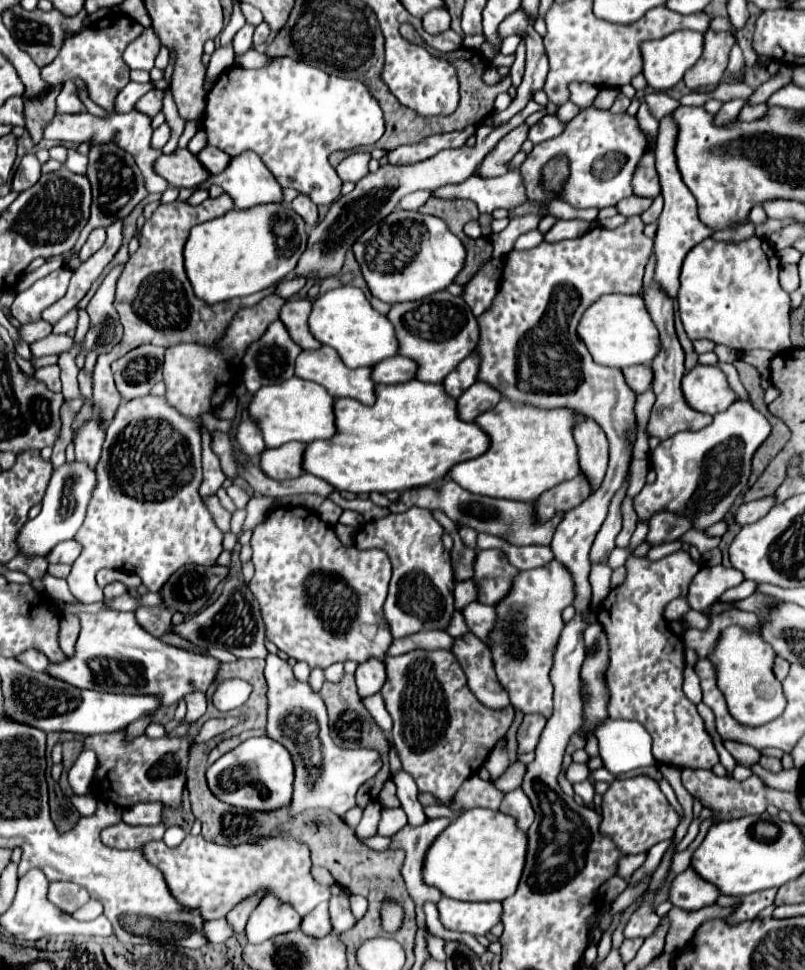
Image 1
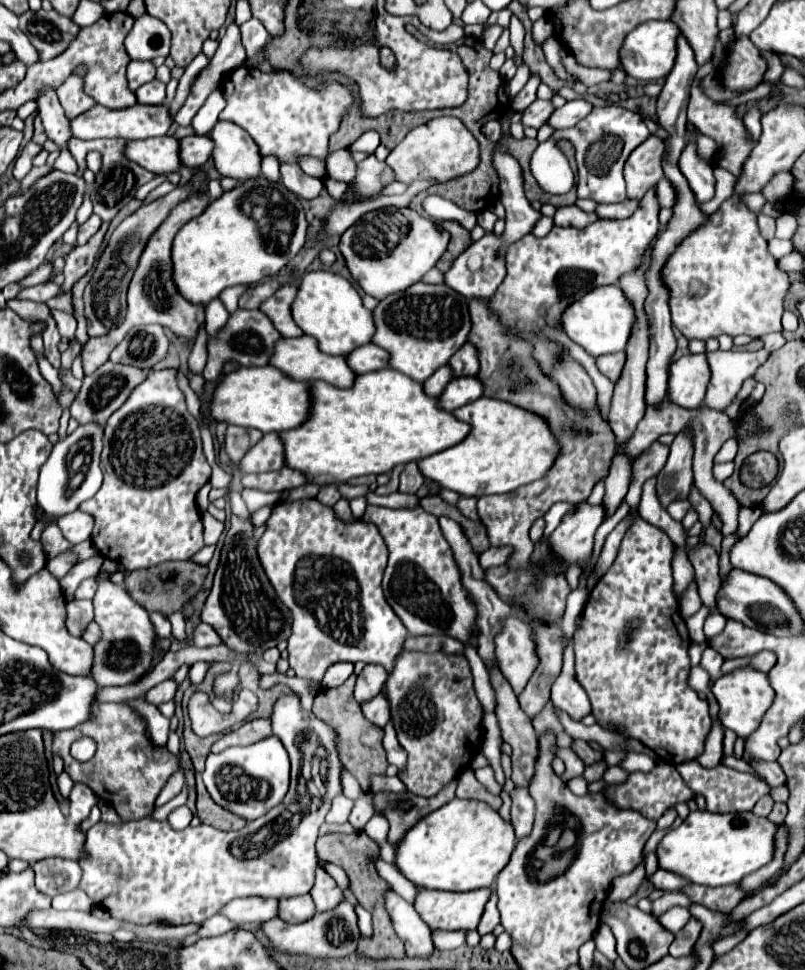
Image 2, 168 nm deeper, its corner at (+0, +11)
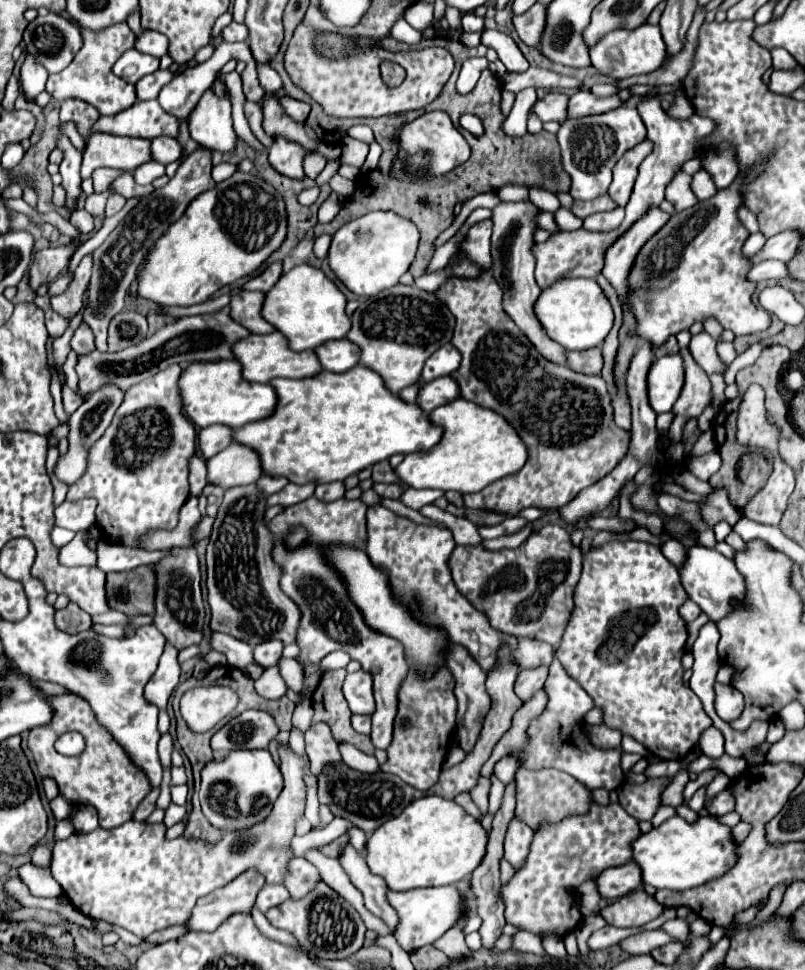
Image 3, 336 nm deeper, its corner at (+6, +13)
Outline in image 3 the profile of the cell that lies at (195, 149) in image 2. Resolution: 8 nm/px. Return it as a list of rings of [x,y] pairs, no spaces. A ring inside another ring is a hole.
[[[159,136],[151,140],[153,144],[153,160],[159,164],[169,164],[175,160],[181,160],[185,154],[183,144],[177,138],[171,136]]]

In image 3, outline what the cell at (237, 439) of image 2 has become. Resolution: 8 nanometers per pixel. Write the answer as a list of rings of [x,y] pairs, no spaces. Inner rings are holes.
[[[225,424],[207,426],[199,432],[199,452],[205,458],[215,456],[223,448],[227,448],[233,442],[233,428],[225,428]]]

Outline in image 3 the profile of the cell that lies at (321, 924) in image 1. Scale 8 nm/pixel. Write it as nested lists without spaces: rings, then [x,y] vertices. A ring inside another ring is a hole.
[[[265,884],[261,888],[261,892],[257,894],[257,904],[255,908],[261,910],[263,914],[267,914],[269,908],[275,908],[275,906],[281,906],[285,900],[289,900],[291,894],[285,886],[277,886],[277,884]]]

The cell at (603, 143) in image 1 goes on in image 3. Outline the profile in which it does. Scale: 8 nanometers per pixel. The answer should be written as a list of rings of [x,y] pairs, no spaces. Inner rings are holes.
[[[615,108],[605,114],[585,116],[577,120],[561,122],[557,140],[561,146],[563,164],[571,162],[571,180],[573,180],[573,198],[575,200],[595,200],[609,192],[613,180],[613,166],[617,160],[633,146],[645,140],[645,124],[637,110]]]

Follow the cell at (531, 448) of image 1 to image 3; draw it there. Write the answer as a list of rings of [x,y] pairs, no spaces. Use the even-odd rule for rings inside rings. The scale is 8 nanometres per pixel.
[[[457,398],[429,414],[433,424],[443,426],[443,438],[427,452],[407,454],[395,468],[397,476],[413,488],[439,488],[443,492],[455,490],[461,494],[481,492],[489,484],[517,474],[527,462],[527,446],[519,432],[497,412]]]

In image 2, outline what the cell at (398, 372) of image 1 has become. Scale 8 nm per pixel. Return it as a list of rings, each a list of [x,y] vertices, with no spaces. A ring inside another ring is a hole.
[[[369,342],[367,346],[355,348],[345,358],[347,358],[347,366],[351,366],[351,370],[355,370],[355,374],[367,374],[367,372],[385,368],[387,360],[389,360],[389,354],[383,348]]]

